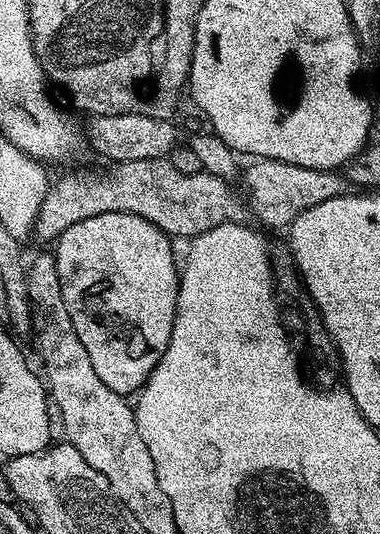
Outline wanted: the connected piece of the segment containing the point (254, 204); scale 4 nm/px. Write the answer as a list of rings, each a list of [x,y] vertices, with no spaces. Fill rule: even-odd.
[[[259,159],[253,165],[246,171],[246,203],[266,227],[289,228],[304,209],[312,209],[320,201],[332,201],[348,191],[345,174],[337,170],[317,171],[275,159]]]

